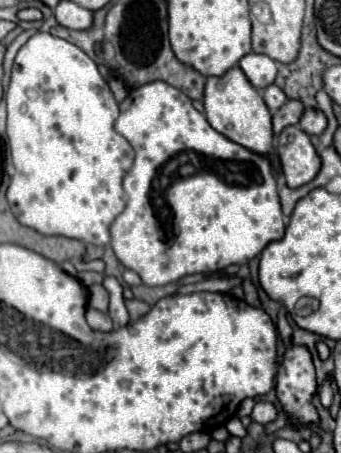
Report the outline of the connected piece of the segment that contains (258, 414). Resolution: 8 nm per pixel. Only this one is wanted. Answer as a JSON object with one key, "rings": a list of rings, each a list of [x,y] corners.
{"rings":[[[257,400],[255,402],[255,408],[251,412],[251,420],[253,422],[259,422],[259,424],[267,424],[267,422],[273,422],[277,418],[277,410],[271,402],[267,400]]]}

